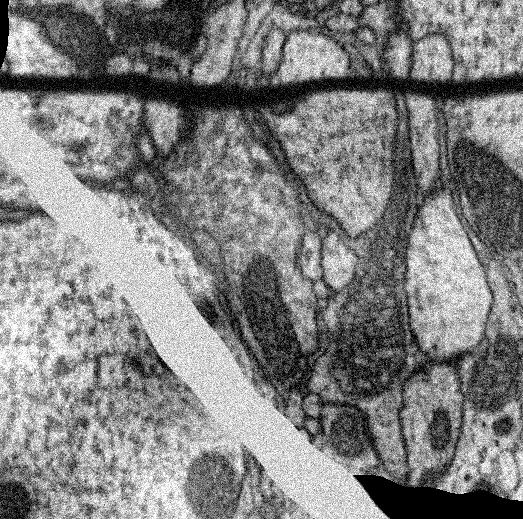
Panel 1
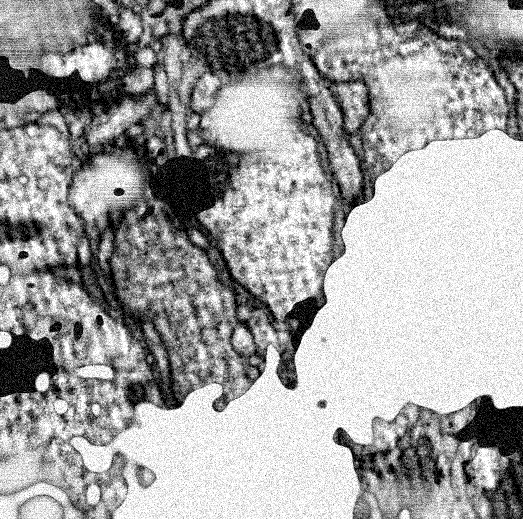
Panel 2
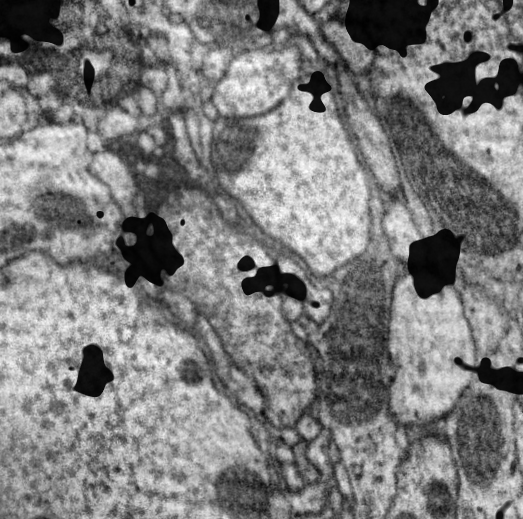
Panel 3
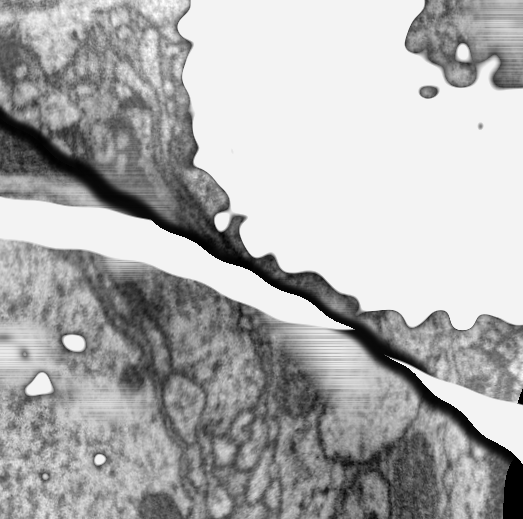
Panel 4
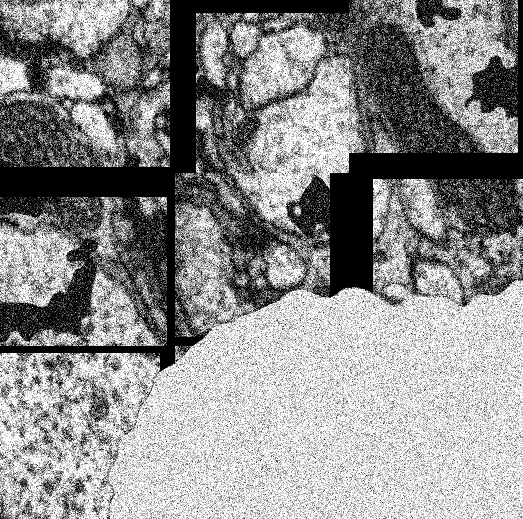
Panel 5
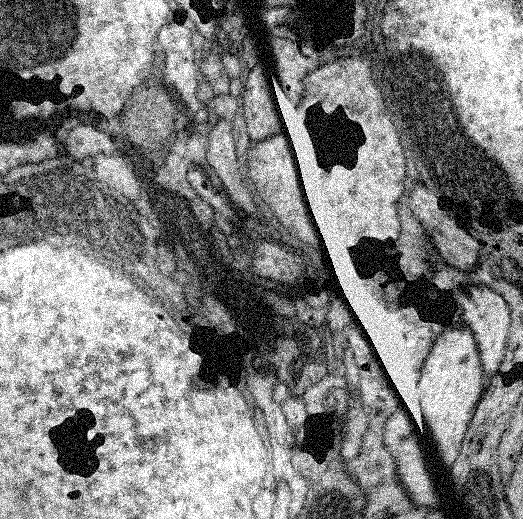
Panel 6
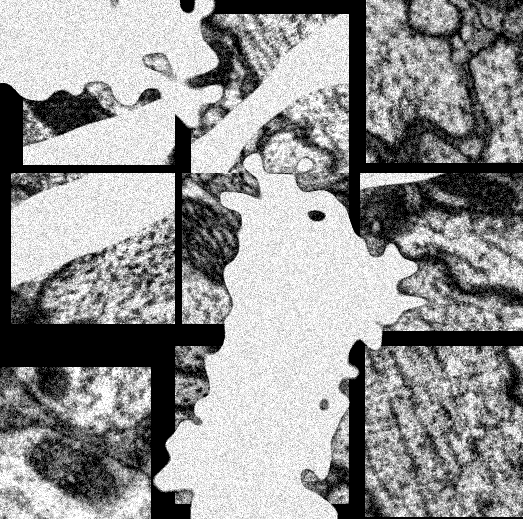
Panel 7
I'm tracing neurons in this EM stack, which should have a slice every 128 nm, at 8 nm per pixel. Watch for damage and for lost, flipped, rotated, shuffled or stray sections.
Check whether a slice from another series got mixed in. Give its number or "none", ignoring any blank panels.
7

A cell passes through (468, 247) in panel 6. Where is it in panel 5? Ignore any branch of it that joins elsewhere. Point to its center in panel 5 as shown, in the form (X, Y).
(418, 196)

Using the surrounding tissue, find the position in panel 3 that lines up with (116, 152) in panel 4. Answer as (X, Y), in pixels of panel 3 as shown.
(163, 154)

